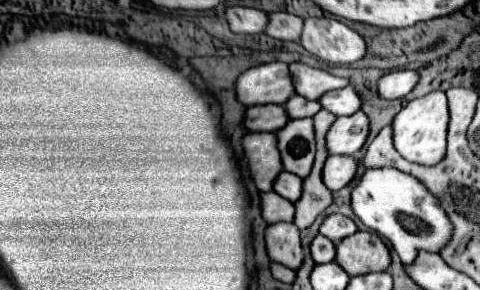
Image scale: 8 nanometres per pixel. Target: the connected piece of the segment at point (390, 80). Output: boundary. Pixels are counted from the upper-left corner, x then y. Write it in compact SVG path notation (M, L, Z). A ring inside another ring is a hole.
M405 70L405 72L389 72L385 76L379 78L377 82L377 94L385 100L395 100L395 98L403 98L407 96L413 86L417 84L419 76L417 72Z

